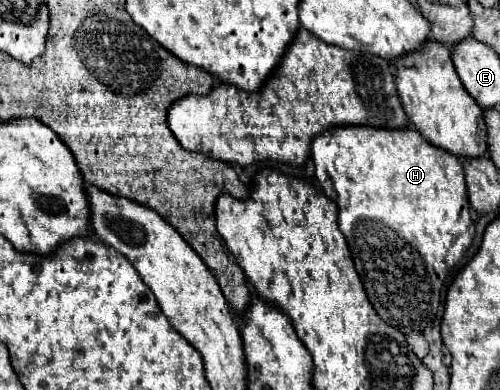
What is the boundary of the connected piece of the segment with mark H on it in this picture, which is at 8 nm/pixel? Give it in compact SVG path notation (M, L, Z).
M331 126L317 134L311 144L315 176L321 190L339 208L339 228L349 244L371 306L383 322L403 334L423 332L439 312L445 276L461 260L475 234L461 160L447 154L447 150L431 146L413 126L401 130Z

